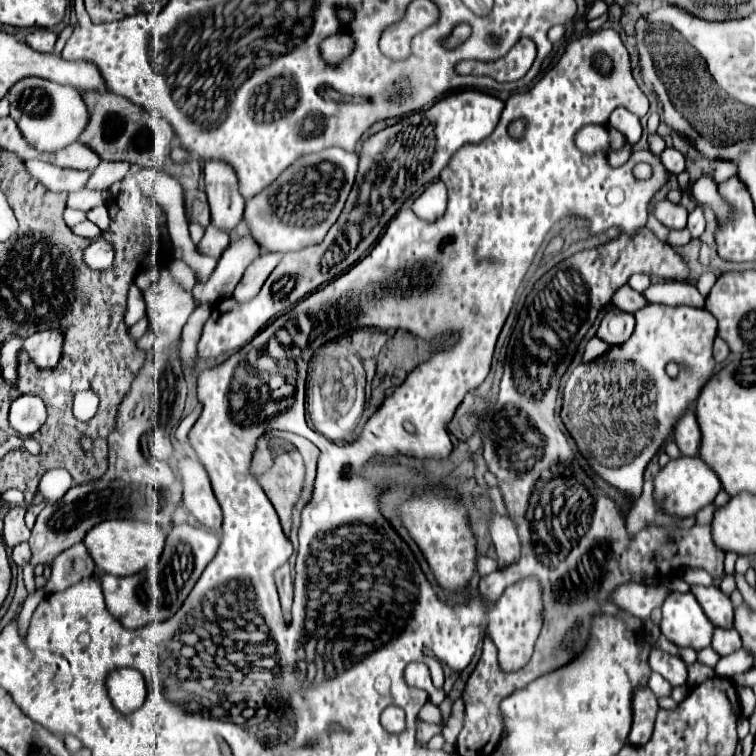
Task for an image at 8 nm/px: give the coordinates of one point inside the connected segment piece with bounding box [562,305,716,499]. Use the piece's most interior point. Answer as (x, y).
(609, 411)

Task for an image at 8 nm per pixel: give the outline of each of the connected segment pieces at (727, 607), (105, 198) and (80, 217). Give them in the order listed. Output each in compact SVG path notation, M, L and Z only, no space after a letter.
M692 587L692 593L696 593L696 599L700 601L704 613L708 613L708 619L712 625L722 629L734 627L734 605L728 595L724 595L718 587Z
M82 189L82 191L76 191L76 193L68 195L68 207L84 209L84 211L90 211L90 209L100 207L100 205L108 205L108 201L110 201L110 193L108 191Z
M66 208L63 217L64 221L70 228L87 219L86 212L80 210L73 210L71 208Z

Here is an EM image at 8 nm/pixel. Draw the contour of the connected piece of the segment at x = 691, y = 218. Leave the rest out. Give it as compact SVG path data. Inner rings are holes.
M696 207L690 215L688 215L688 229L692 233L692 237L700 237L704 233L706 227L706 219L704 219L704 211L702 207Z

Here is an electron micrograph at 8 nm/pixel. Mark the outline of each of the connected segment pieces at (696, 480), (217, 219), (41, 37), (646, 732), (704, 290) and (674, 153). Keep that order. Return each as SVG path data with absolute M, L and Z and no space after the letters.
M696 455L696 457L670 459L666 463L666 467L662 467L656 473L654 487L656 487L656 499L666 513L690 517L690 515L696 515L704 505L714 501L714 497L722 489L722 483L720 483L718 475L714 473L714 469L708 467L708 463L700 459L700 455Z
M210 159L204 163L204 183L206 195L212 209L212 223L232 229L244 215L246 201L238 191L238 177L232 165L226 161Z
M36 29L34 33L26 35L26 43L40 53L52 53L56 39L58 39L58 35L48 29Z
M638 687L632 697L632 729L630 729L630 743L640 747L646 745L654 733L654 719L656 719L658 703L656 695L650 687Z
M704 271L702 275L700 275L700 279L698 279L698 283L696 283L696 287L698 287L698 291L706 297L708 293L710 293L710 289L714 287L714 283L716 283L716 273L712 273L712 271Z
M664 149L660 159L662 159L664 167L674 175L678 175L678 173L682 173L686 169L686 159L678 149Z

